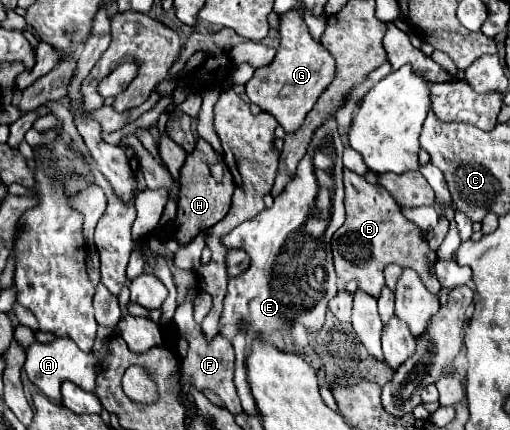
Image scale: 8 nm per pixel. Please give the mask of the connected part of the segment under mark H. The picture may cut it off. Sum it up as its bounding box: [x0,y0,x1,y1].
[173,139,235,245]

